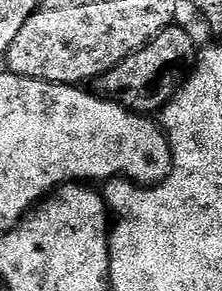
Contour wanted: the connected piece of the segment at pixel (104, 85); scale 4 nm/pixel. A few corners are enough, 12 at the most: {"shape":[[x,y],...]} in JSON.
{"shape":[[173,23],[99,78],[133,113],[159,114],[198,44]]}

